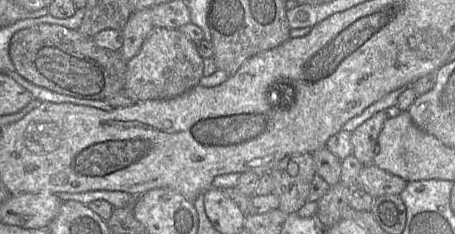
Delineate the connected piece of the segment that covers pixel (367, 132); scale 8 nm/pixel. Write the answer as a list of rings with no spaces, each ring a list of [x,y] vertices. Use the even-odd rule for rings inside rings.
[[[380,111],[352,132],[352,154],[363,166],[373,164],[377,139],[388,118],[386,111]]]

